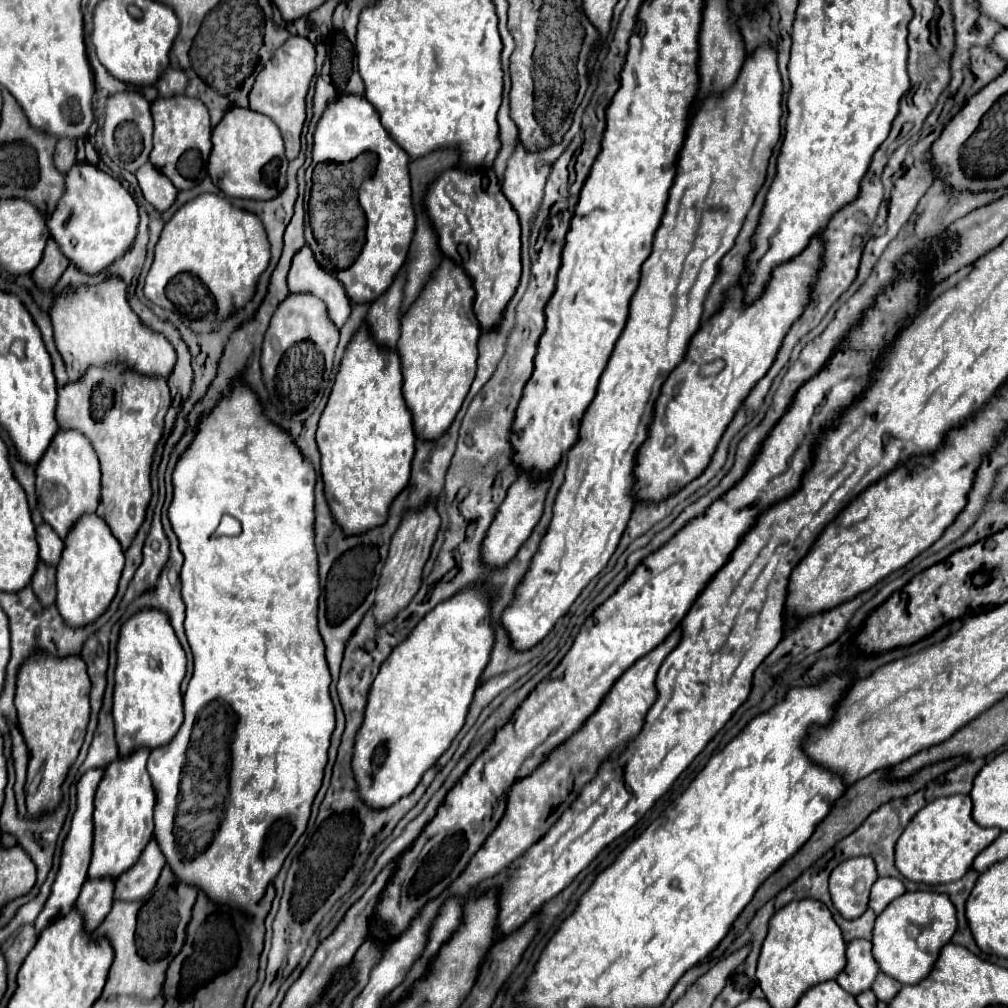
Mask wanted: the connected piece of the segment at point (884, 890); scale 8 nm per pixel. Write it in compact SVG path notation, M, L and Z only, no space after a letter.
M879 878L871 888L869 908L875 910L875 914L881 914L895 898L903 896L905 892L907 890L899 878Z

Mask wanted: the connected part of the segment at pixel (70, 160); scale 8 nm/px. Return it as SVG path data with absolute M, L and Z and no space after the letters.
M59 140L57 148L55 148L55 168L65 174L67 168L75 166L75 144L71 140Z

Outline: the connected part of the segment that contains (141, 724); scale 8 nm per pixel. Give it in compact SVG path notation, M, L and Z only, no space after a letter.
M145 610L125 622L117 644L113 692L113 720L119 754L127 756L139 748L155 750L175 738L183 724L183 678L185 652L163 612Z

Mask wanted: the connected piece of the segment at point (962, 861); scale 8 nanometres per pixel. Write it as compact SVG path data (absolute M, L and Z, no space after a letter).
M955 794L937 798L929 802L921 812L917 812L895 846L895 866L899 872L913 882L931 886L961 880L971 868L973 858L1001 834L999 828L981 828L973 820L971 810L971 796Z

